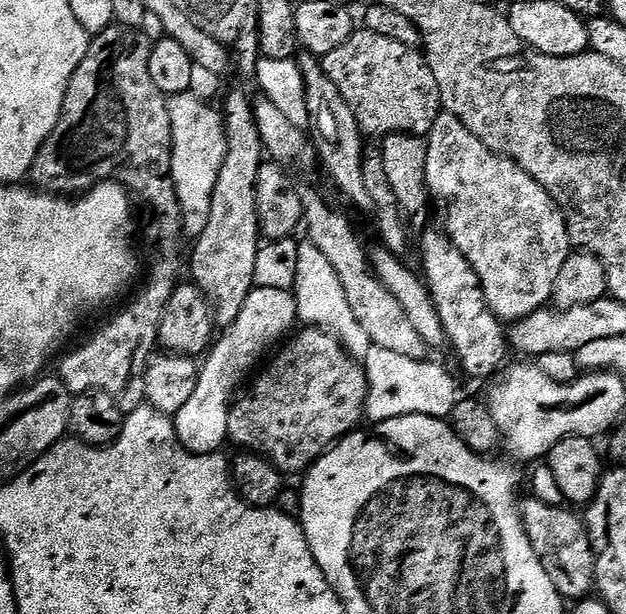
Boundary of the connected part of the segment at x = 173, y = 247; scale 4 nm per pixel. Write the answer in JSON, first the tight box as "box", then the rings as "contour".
{"box":[29,26,184,414],"contour":[[[111,26],[103,29],[91,39],[90,49],[84,62],[80,62],[76,74],[72,74],[68,82],[60,118],[52,134],[48,134],[48,138],[40,146],[40,154],[36,154],[36,162],[30,167],[29,175],[35,189],[51,194],[61,194],[66,198],[73,197],[75,194],[85,194],[103,182],[121,184],[137,199],[139,196],[158,215],[146,228],[146,240],[151,244],[150,277],[147,278],[146,285],[142,289],[139,287],[125,301],[126,308],[119,307],[117,309],[119,312],[111,320],[104,321],[79,348],[71,347],[61,357],[62,365],[56,369],[58,379],[64,382],[64,386],[72,394],[107,392],[114,398],[116,406],[124,414],[135,412],[137,408],[143,407],[144,382],[142,379],[151,356],[159,347],[158,331],[160,322],[164,318],[164,310],[168,306],[168,298],[172,298],[174,289],[180,283],[178,275],[181,272],[183,275],[184,272],[184,248],[183,252],[181,248],[184,235],[180,202],[177,201],[176,190],[173,188],[173,180],[170,177],[173,150],[172,124],[169,122],[167,97],[163,96],[160,90],[156,90],[156,82],[152,82],[152,74],[148,74],[148,58],[152,40],[144,33],[145,31],[136,28]]]}

